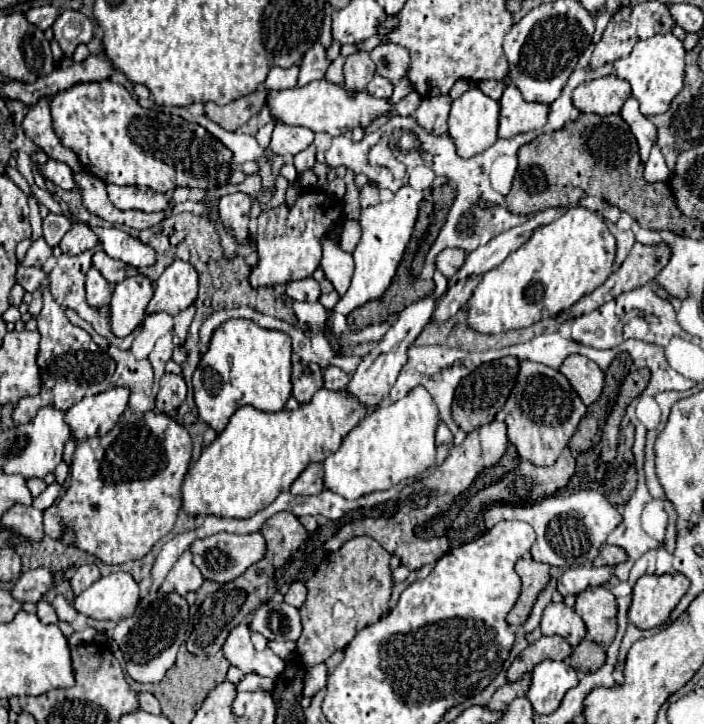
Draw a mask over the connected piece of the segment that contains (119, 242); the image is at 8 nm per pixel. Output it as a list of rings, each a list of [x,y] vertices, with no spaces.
[[[92,228],[92,230],[110,258],[118,258],[128,266],[136,268],[148,268],[156,262],[156,250],[152,246],[146,246],[142,240],[132,238],[130,234],[118,228]]]

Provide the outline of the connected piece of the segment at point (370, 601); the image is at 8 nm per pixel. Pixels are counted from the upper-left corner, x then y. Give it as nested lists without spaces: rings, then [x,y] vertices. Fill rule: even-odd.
[[[356,536],[348,540],[340,550],[332,552],[322,574],[328,574],[324,584],[316,578],[306,582],[308,596],[306,602],[298,608],[302,618],[302,636],[298,638],[298,656],[304,668],[326,662],[336,650],[344,650],[360,628],[380,620],[388,610],[388,600],[392,594],[394,578],[390,570],[390,554],[370,536]],[[342,602],[356,610],[356,616],[350,622],[338,622],[332,614],[334,604]]]

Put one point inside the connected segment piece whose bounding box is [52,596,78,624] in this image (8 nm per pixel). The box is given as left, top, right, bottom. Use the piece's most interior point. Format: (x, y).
(65, 611)

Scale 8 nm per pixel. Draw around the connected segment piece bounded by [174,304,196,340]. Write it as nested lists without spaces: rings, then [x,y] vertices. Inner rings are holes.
[[[192,304],[192,306],[188,306],[186,310],[182,310],[174,316],[174,334],[180,336],[180,340],[186,338],[186,332],[188,332],[188,328],[192,324],[192,318],[194,318],[194,310],[196,310],[196,306]]]

